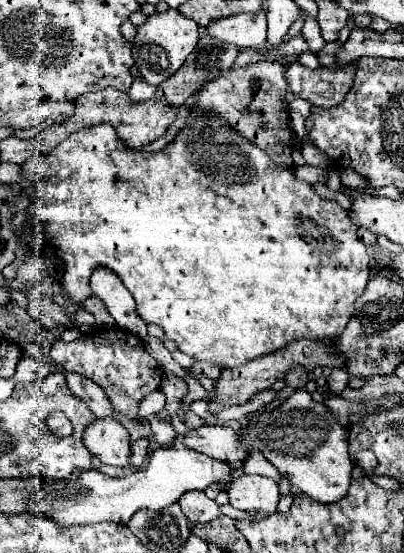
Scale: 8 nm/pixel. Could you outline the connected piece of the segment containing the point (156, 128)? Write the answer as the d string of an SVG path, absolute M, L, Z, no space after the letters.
M104 88L100 92L78 96L76 98L76 110L74 110L74 114L68 120L64 120L60 126L54 126L54 128L48 128L48 130L40 132L36 136L36 154L38 156L46 156L48 152L52 152L52 148L56 148L56 144L60 144L70 134L78 132L80 128L92 128L96 124L114 126L118 138L128 148L140 148L140 146L146 146L146 144L154 142L160 136L164 136L168 126L174 120L176 120L176 112L164 100L154 100L152 98L148 102L132 102L126 92L120 92L120 90L114 90L114 88Z

